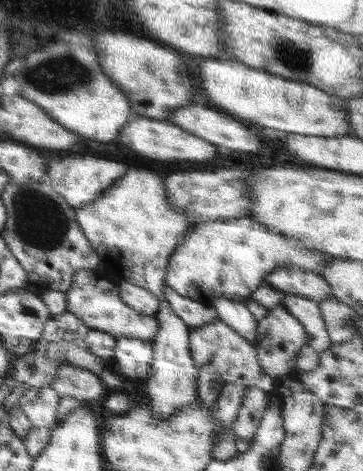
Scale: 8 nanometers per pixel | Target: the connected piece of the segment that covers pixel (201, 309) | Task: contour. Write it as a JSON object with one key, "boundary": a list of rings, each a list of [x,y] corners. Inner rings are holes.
{"boundary":[[[167,285],[163,287],[163,298],[170,309],[186,325],[193,328],[220,321],[218,312],[208,303],[200,303],[179,296]]]}

